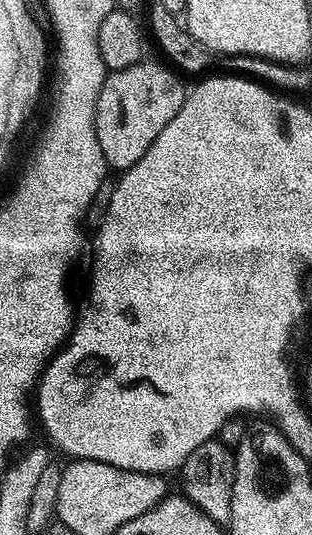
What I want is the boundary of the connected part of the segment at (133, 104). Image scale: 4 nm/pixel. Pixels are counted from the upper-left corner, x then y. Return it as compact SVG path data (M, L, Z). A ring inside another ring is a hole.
M142 59L140 64L118 72L109 72L99 90L95 134L99 138L99 150L103 150L103 158L110 169L124 170L135 166L135 162L147 154L151 142L159 138L163 126L179 114L185 101L187 84L180 80L182 77L172 67L149 59Z

